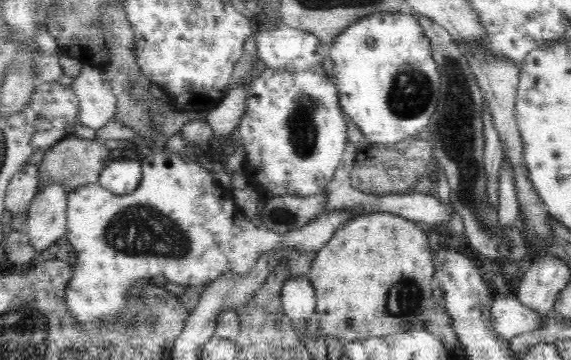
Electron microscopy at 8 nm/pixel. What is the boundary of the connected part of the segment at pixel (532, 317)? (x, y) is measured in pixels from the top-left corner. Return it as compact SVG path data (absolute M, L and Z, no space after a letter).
M506 293L496 296L490 308L493 319L493 330L503 338L531 332L540 327L548 314L541 316L538 312L525 306L515 295Z

